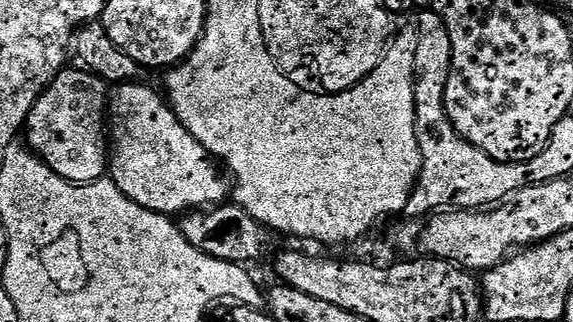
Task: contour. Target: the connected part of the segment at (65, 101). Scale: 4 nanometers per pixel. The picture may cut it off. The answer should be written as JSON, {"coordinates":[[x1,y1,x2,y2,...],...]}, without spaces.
{"coordinates":[[66,69,52,78,27,115,26,146,67,183,98,183,109,171,109,139,105,134,108,84,96,75]]}

